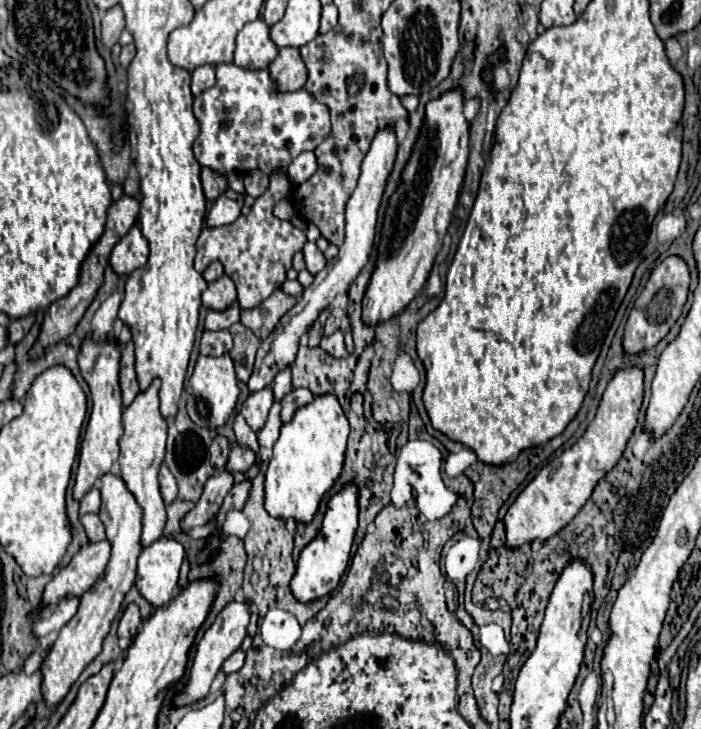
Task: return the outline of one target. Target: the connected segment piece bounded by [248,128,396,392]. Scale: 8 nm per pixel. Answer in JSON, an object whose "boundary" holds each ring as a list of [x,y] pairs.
{"boundary":[[[392,128],[380,130],[376,134],[376,138],[372,140],[372,146],[370,146],[370,150],[368,150],[368,154],[366,154],[366,158],[362,162],[362,174],[360,174],[358,186],[356,186],[354,194],[350,196],[350,200],[346,204],[346,240],[340,246],[338,256],[326,262],[326,266],[314,276],[314,282],[298,298],[296,306],[292,310],[288,310],[284,314],[284,318],[280,320],[280,324],[270,332],[270,336],[266,340],[262,340],[262,344],[258,348],[258,354],[256,354],[254,372],[252,372],[250,380],[248,380],[250,392],[258,392],[258,390],[270,386],[274,376],[294,362],[296,352],[298,352],[298,342],[310,330],[310,326],[314,324],[318,314],[338,294],[348,292],[352,280],[356,280],[356,276],[360,274],[364,264],[368,264],[370,254],[372,254],[372,246],[374,246],[374,236],[376,236],[378,208],[380,208],[380,202],[382,202],[386,180],[388,180],[388,176],[390,176],[390,172],[394,168],[394,160],[396,160],[396,136],[394,136],[394,130]]]}

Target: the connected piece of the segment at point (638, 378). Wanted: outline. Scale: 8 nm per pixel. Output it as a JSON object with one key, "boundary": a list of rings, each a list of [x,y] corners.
{"boundary":[[[640,368],[616,372],[602,394],[596,418],[588,424],[582,438],[572,448],[564,450],[558,458],[554,458],[550,464],[546,464],[538,472],[538,476],[518,494],[518,498],[504,516],[508,548],[514,550],[534,540],[544,542],[556,532],[560,532],[586,504],[598,480],[618,464],[624,446],[634,432],[636,418],[642,406],[642,380],[644,372]]]}

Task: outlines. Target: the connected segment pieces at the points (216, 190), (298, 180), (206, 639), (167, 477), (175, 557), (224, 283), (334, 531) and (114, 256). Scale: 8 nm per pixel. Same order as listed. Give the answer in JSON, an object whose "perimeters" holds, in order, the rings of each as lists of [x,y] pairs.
{"perimeters":[[[[202,168],[202,190],[204,190],[204,196],[206,200],[216,200],[216,196],[220,196],[220,192],[226,192],[228,188],[228,182],[224,176],[208,170],[208,168]]],[[[302,152],[300,156],[296,156],[292,160],[292,164],[288,168],[288,178],[292,184],[302,184],[316,172],[316,168],[318,168],[318,164],[316,164],[314,152]]],[[[230,602],[218,616],[216,620],[212,622],[212,626],[204,632],[202,640],[198,642],[196,646],[196,654],[194,654],[194,660],[192,660],[192,668],[190,668],[190,680],[186,682],[186,686],[182,686],[174,696],[172,696],[172,706],[188,706],[188,704],[194,704],[198,700],[202,700],[208,690],[210,690],[210,684],[214,680],[214,676],[220,672],[224,660],[236,652],[246,636],[246,628],[248,628],[248,610],[246,610],[246,602]]],[[[162,464],[162,468],[160,468],[160,492],[162,492],[162,498],[164,498],[166,504],[174,502],[176,496],[178,496],[176,478],[172,476],[172,472],[168,470],[166,464]]],[[[156,540],[138,556],[136,588],[152,604],[164,606],[176,594],[184,548],[176,540]]],[[[222,276],[216,282],[210,282],[206,292],[202,294],[202,304],[208,310],[226,310],[234,302],[236,302],[236,286],[228,276]]],[[[354,482],[344,484],[344,488],[328,500],[322,528],[316,534],[316,538],[308,546],[304,546],[304,550],[300,552],[300,558],[296,562],[296,572],[290,580],[290,588],[296,600],[308,604],[336,590],[348,566],[348,560],[350,560],[350,546],[352,546],[352,540],[358,528],[358,510],[360,510],[358,508],[358,486]]],[[[132,228],[112,250],[110,266],[118,276],[128,276],[136,268],[142,268],[148,260],[148,240],[140,228]]]]}

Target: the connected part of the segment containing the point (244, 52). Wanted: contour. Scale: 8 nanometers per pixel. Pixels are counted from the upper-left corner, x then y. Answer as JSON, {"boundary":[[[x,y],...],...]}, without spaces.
{"boundary":[[[262,18],[248,22],[236,36],[234,64],[250,70],[268,68],[270,62],[278,56],[276,44],[268,36],[268,26]]]}

